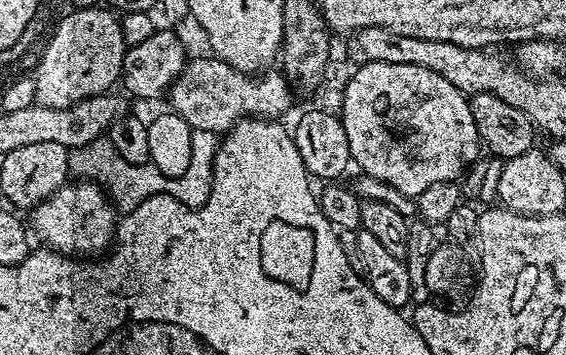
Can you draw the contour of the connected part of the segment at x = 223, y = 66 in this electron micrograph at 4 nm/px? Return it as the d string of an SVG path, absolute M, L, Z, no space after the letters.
M213 56L191 57L185 68L170 85L169 109L187 121L193 131L203 130L219 136L231 130L241 118L281 119L290 106L292 87L281 72L263 73L261 76L245 74Z

